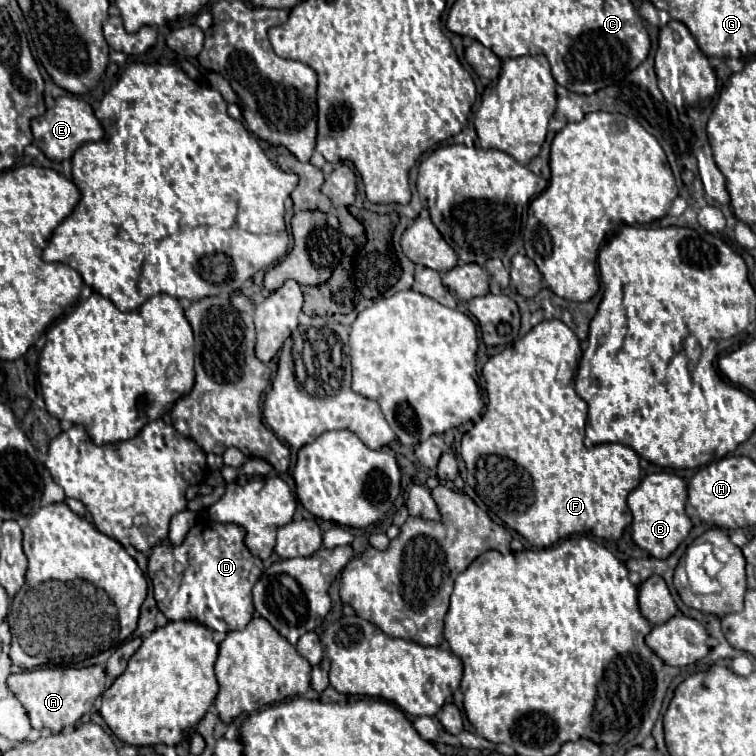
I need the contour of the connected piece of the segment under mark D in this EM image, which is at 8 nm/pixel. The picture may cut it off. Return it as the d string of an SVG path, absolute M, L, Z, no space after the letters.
M200 520L186 534L180 546L172 546L170 540L162 540L152 548L148 558L148 576L154 586L154 598L160 612L168 620L198 620L216 632L244 630L252 618L252 586L262 576L262 560L252 556L244 544L246 530L238 524L220 524L212 520Z

